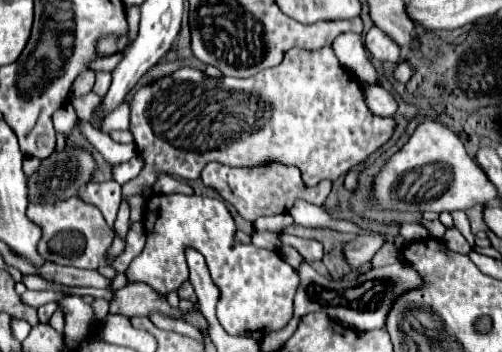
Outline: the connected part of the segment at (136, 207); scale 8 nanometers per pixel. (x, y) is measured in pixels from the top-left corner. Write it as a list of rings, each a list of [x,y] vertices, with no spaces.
[[[131,195],[131,197],[127,197],[127,203],[129,203],[129,209],[131,209],[131,223],[141,221],[141,213],[143,213],[143,207],[145,207],[145,199],[139,197],[139,195]]]

